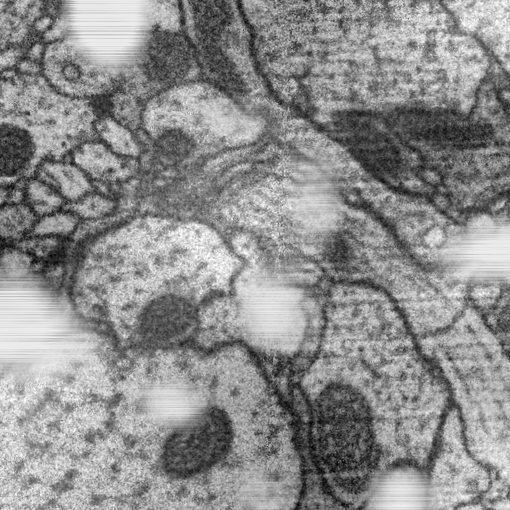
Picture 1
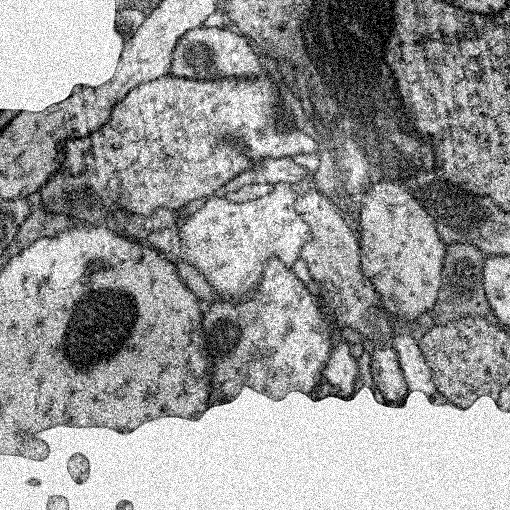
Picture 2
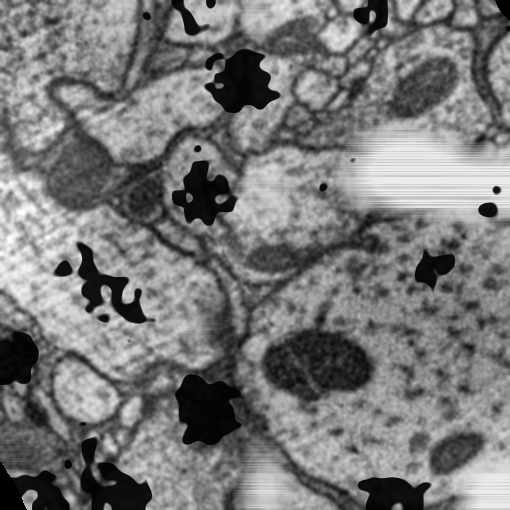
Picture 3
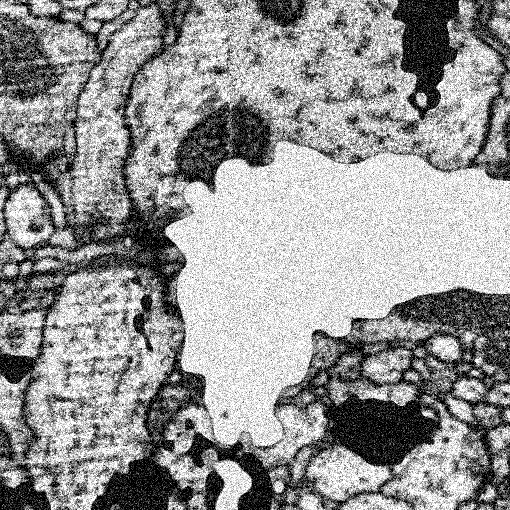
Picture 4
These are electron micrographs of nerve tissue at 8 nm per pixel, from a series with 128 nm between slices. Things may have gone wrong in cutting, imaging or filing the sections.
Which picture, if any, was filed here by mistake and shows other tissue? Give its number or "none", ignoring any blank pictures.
none

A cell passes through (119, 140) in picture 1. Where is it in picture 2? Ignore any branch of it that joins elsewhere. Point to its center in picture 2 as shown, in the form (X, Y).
(420, 384)

